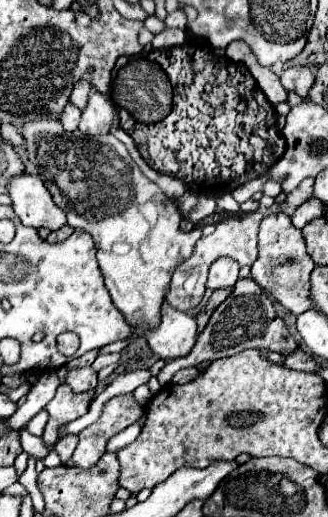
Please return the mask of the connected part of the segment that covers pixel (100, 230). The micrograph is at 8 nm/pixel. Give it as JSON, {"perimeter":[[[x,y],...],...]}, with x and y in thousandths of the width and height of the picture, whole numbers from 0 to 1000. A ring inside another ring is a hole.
{"perimeter":[[[140,226],[128,234],[73,238],[67,261],[79,269],[85,308],[110,319],[116,335],[128,335],[128,350],[159,373],[165,393],[201,412],[207,435],[256,443],[280,455],[299,482],[299,509],[317,532],[323,559],[335,563],[348,590],[396,629],[390,660],[409,663],[415,656],[433,656],[451,640],[470,640],[488,629],[488,594],[518,559],[524,524],[591,489],[604,462],[616,458],[613,441],[595,439],[576,449],[549,447],[543,435],[555,427],[555,412],[537,389],[506,381],[488,362],[427,331],[396,300],[372,304],[360,296],[384,284],[341,257],[317,265],[256,265],[256,257],[244,253],[195,253],[177,230]]]}

